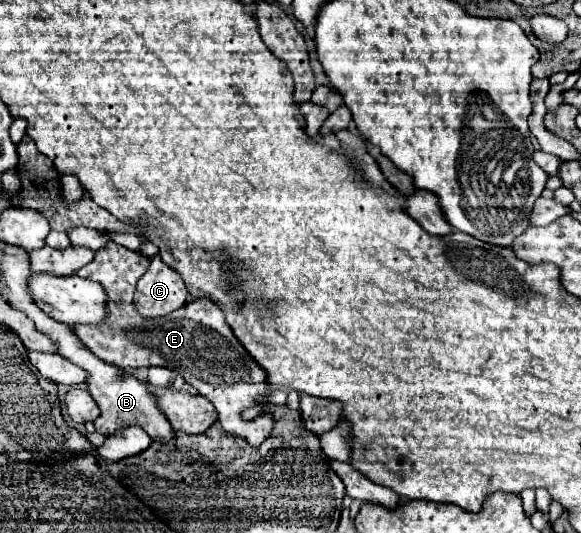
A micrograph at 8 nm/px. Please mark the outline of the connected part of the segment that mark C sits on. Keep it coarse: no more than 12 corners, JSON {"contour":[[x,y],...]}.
{"contour":[[158,255],[134,292],[144,319],[188,301],[184,281]]}

